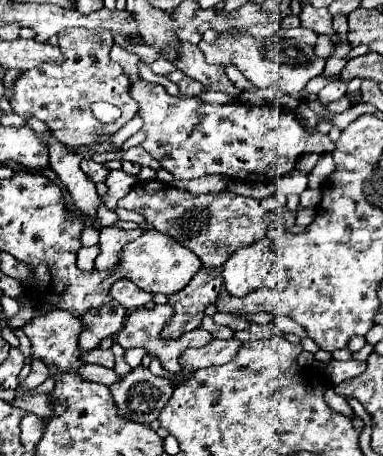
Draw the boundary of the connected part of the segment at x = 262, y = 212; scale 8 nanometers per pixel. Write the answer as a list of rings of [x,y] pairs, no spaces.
[[[160,180],[136,182],[132,190],[122,200],[118,200],[118,206],[142,214],[146,222],[154,224],[156,230],[172,236],[176,242],[196,252],[204,266],[214,268],[220,268],[240,246],[262,240],[268,232],[268,226],[278,220],[282,212],[286,212],[286,206],[280,206],[274,196],[256,200],[230,190],[192,196],[190,192],[184,192]]]

